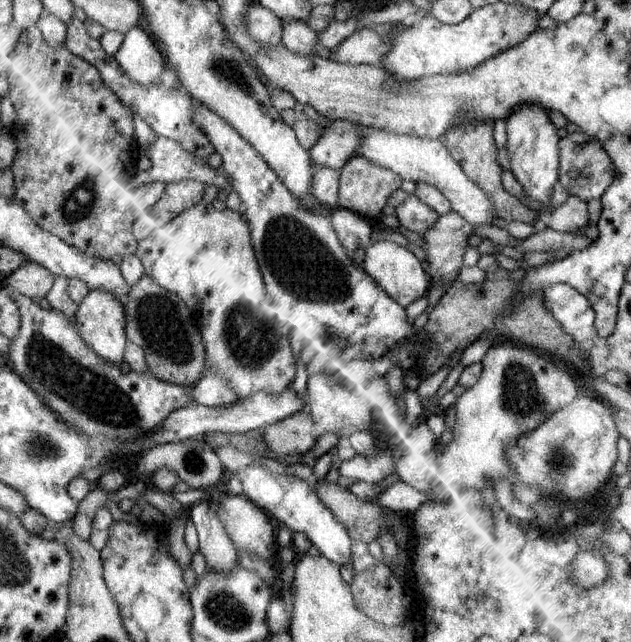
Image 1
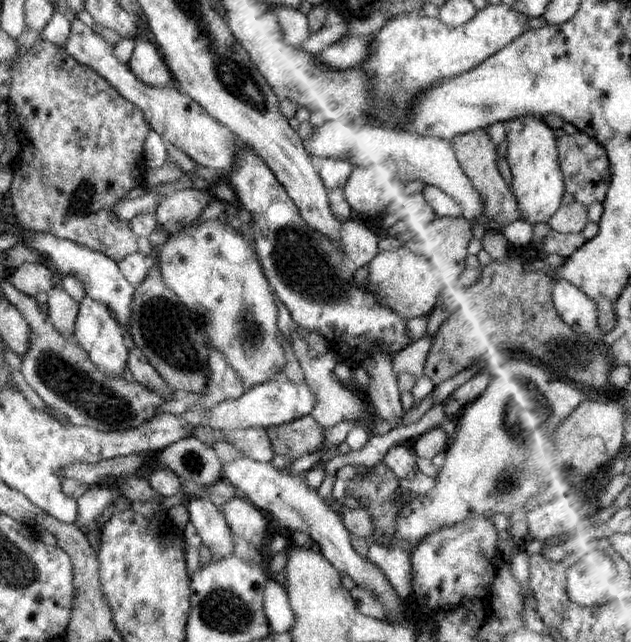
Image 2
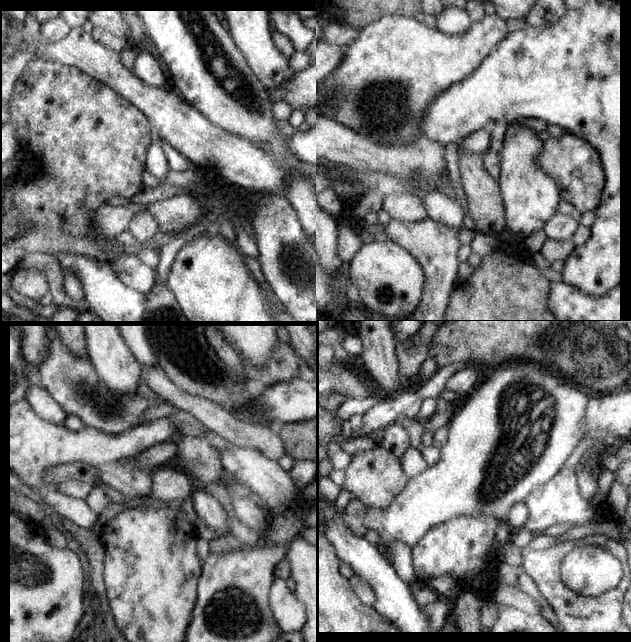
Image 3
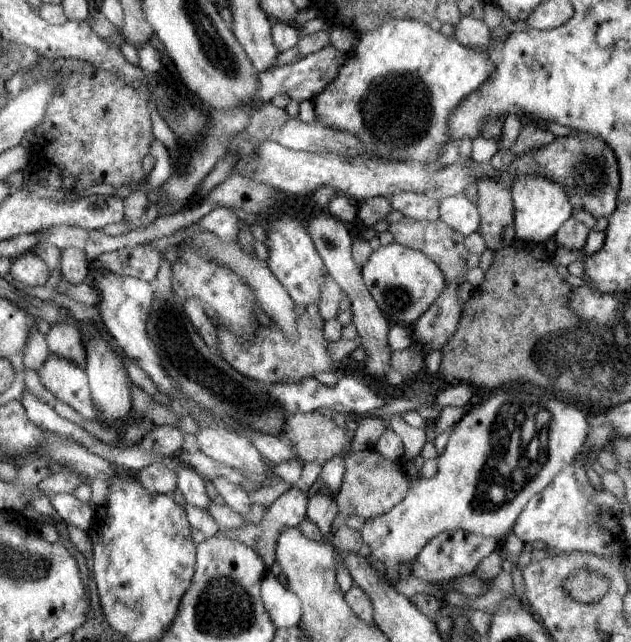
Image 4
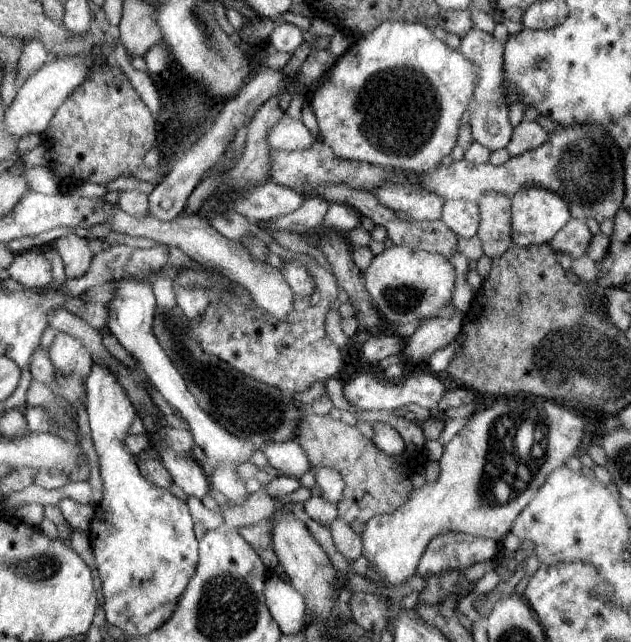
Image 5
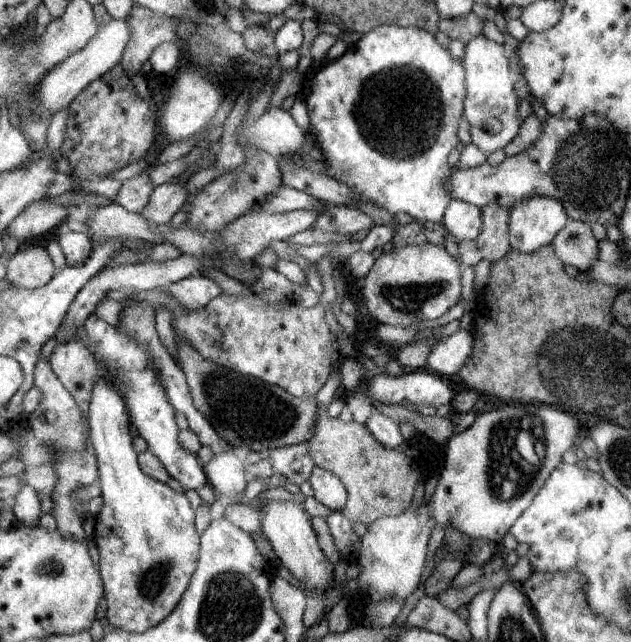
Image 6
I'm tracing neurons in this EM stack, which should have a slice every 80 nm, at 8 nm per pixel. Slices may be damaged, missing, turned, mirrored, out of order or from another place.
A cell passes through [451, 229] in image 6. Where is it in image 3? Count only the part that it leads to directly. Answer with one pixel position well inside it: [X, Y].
[444, 209]

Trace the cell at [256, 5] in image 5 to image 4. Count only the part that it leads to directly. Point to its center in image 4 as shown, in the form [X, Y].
[279, 6]

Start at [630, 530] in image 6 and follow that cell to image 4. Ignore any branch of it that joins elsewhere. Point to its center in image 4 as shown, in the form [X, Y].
[561, 516]

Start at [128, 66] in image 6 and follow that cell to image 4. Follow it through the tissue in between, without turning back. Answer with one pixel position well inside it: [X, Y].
[137, 30]

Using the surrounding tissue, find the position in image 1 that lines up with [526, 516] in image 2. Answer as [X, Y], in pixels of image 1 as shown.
[519, 507]

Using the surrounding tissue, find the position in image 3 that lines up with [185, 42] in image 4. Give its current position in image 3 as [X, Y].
[186, 53]

